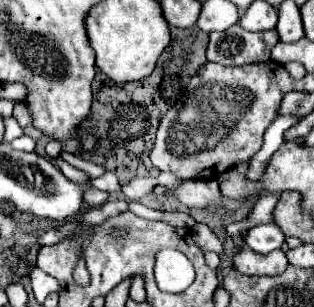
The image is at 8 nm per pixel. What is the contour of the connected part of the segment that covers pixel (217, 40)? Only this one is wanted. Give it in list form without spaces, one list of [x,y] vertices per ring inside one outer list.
[[[232,25],[222,33],[210,33],[206,57],[220,65],[248,65],[270,61],[270,49],[278,43],[278,33],[244,31],[240,25]]]

